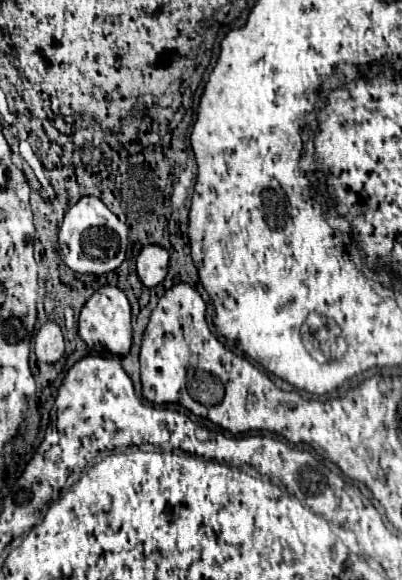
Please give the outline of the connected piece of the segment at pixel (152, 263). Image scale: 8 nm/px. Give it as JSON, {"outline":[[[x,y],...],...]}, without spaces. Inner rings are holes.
{"outline":[[[147,245],[137,257],[137,275],[145,287],[157,287],[167,275],[169,253],[159,245]]]}

